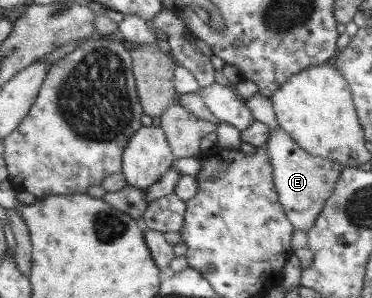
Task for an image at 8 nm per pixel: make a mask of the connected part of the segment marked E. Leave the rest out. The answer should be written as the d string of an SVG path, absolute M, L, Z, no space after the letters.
M283 127L272 130L266 148L273 165L273 179L279 203L285 208L294 228L308 233L315 226L328 200L333 197L335 186L340 182L347 166L339 164L339 161L310 155Z

